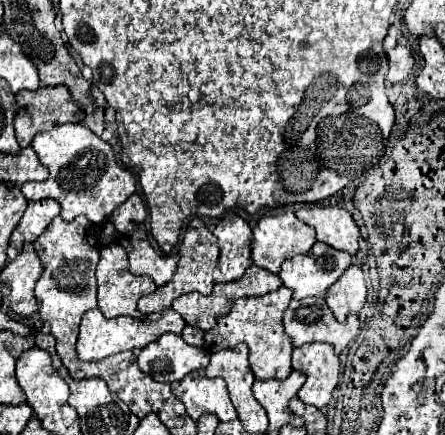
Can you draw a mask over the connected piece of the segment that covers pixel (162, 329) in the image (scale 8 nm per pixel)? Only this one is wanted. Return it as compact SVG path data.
M98 307L90 309L84 313L82 323L80 323L80 337L76 343L76 351L78 357L82 361L100 361L108 355L114 353L122 353L122 351L132 351L132 349L142 349L144 345L148 345L150 341L156 341L160 335L164 333L182 333L184 329L184 319L180 313L176 313L174 309L164 309L160 313L152 313L146 319L136 319L136 317L116 317L116 319L106 319Z

